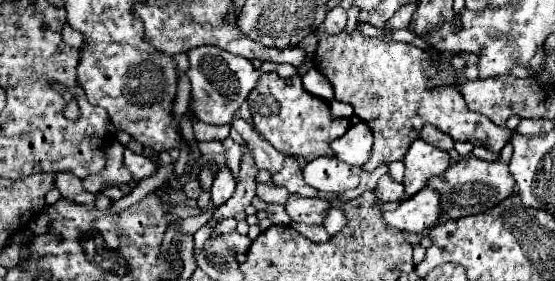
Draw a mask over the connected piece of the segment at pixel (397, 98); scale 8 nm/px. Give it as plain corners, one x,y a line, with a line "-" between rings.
318,30
318,50
314,66
328,78
336,100
354,106
354,114
362,118
374,132
372,158
364,164
374,170
392,160
402,160
408,146
420,136
420,128
434,124
440,132
458,142
472,142
498,154
512,136
512,130
492,124
486,116
470,112
458,88
428,88
428,76
436,76
436,66
430,56
406,42
384,42
352,32
328,34

